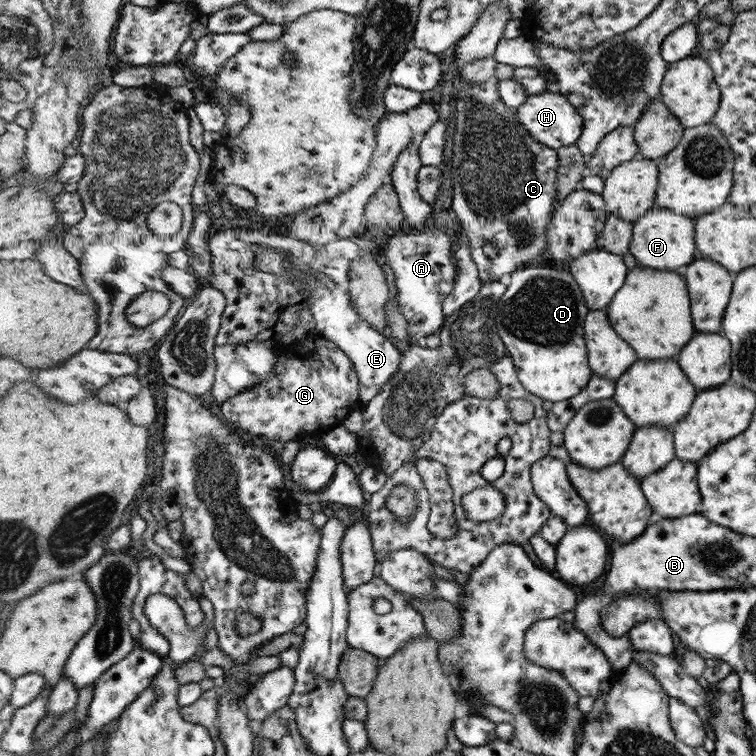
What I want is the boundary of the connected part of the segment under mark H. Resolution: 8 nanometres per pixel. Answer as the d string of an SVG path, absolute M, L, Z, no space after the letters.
M546 90L528 96L514 111L534 139L542 141L550 149L558 150L562 146L574 144L581 137L584 128L583 116L557 91Z

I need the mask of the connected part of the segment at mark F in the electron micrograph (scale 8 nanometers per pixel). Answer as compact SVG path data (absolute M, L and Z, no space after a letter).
M654 206L646 215L633 222L633 240L629 252L636 258L637 265L652 270L683 271L694 260L694 222L667 208Z

